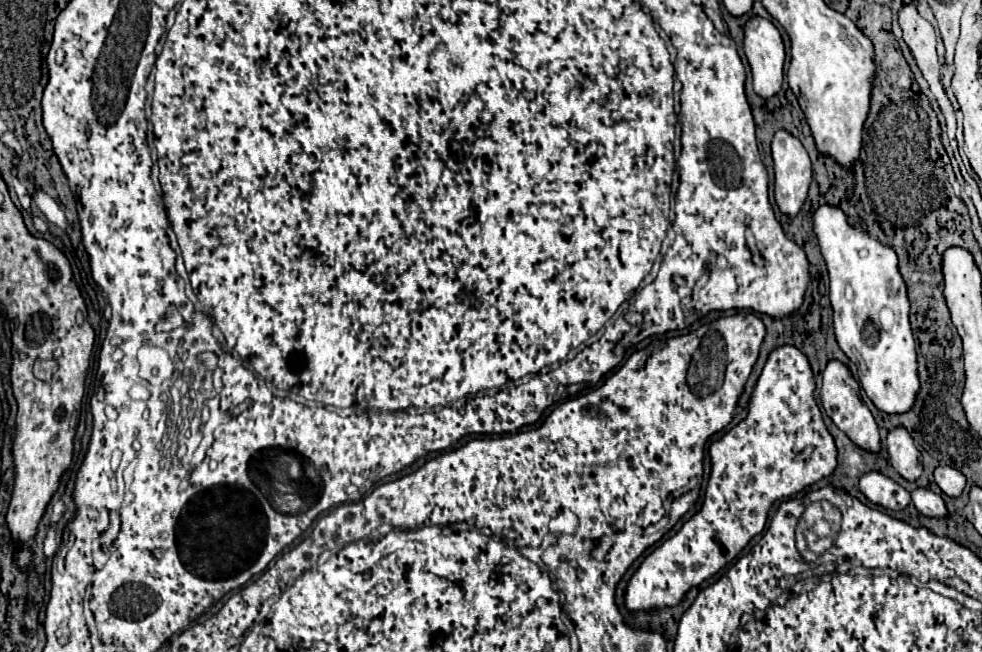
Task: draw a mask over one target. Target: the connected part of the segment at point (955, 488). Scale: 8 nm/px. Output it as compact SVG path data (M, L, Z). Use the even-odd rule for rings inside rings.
M937 466L933 476L935 476L937 486L951 498L959 496L965 488L965 476L953 466Z

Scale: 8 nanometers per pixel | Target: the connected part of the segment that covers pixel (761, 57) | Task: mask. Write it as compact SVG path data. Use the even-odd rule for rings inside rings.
M753 16L743 26L743 52L751 66L753 88L761 98L771 98L783 84L785 48L779 30L767 18Z

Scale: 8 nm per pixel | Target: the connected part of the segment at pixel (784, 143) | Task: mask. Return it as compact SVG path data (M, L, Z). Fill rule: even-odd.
M777 130L771 140L775 162L775 200L783 214L797 216L811 184L811 160L803 144L787 130Z

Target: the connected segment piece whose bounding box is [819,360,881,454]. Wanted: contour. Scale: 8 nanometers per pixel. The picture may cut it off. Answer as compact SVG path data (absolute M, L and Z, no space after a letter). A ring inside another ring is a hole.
M829 360L827 368L823 370L823 386L821 386L821 404L827 412L827 416L835 422L835 426L839 430L843 430L859 448L869 450L869 452L879 452L879 432L877 432L877 424L875 418L871 414L871 410L867 408L867 404L861 400L859 394L859 382L853 378L851 370L839 362L839 360Z

